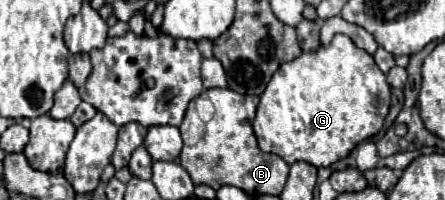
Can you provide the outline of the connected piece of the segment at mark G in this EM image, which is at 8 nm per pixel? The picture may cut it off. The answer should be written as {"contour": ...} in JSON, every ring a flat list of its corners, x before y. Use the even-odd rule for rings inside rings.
{"contour":[[335,35,329,47,321,45,317,51,301,53,297,59,283,63,277,69,261,95,253,131,261,151,275,153,289,165,305,161,315,167,329,167,335,161,345,159,361,141,379,133,389,113,389,99,391,87,381,69,375,65,373,57,355,47,347,35]]}

